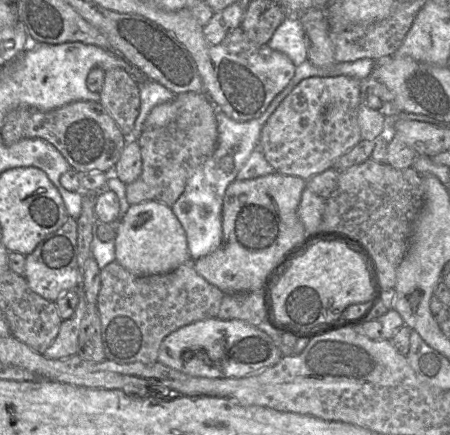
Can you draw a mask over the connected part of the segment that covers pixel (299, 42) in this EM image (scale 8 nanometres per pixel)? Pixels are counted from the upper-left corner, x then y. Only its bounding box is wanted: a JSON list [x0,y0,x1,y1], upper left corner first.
[267,16,307,67]

